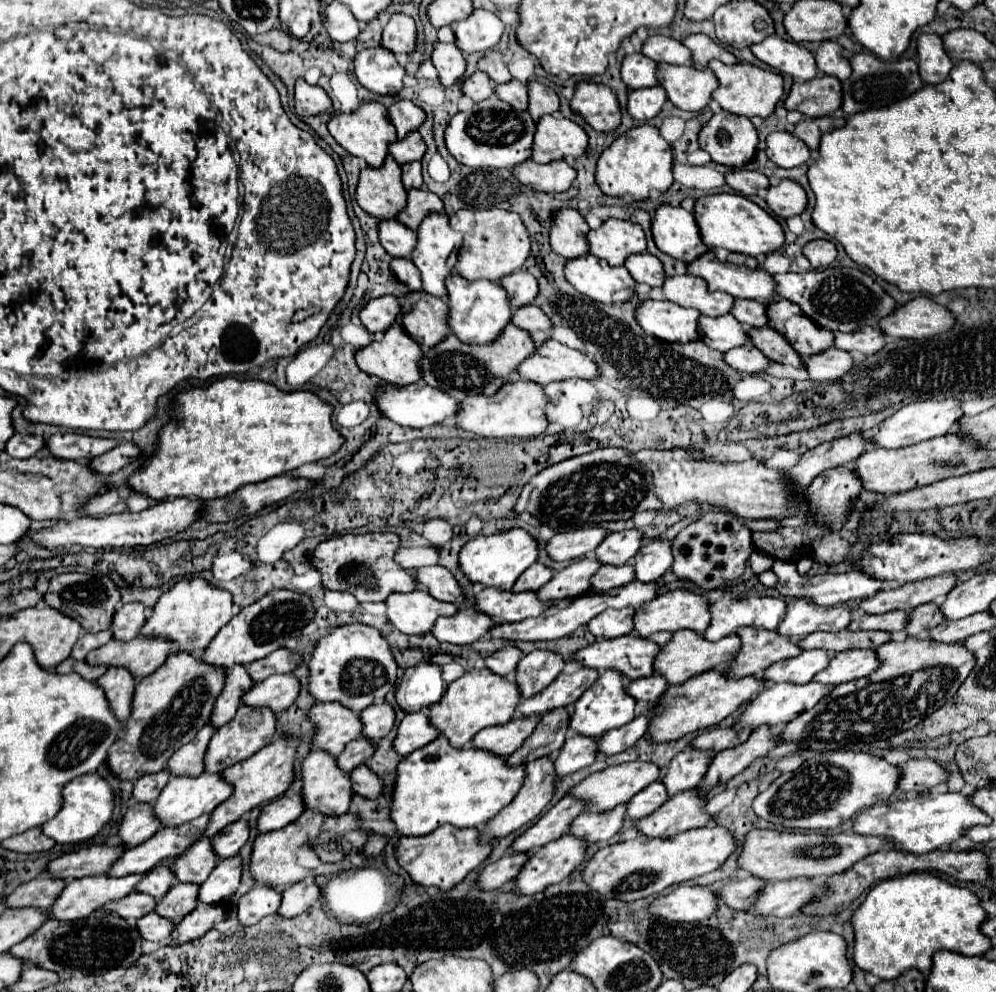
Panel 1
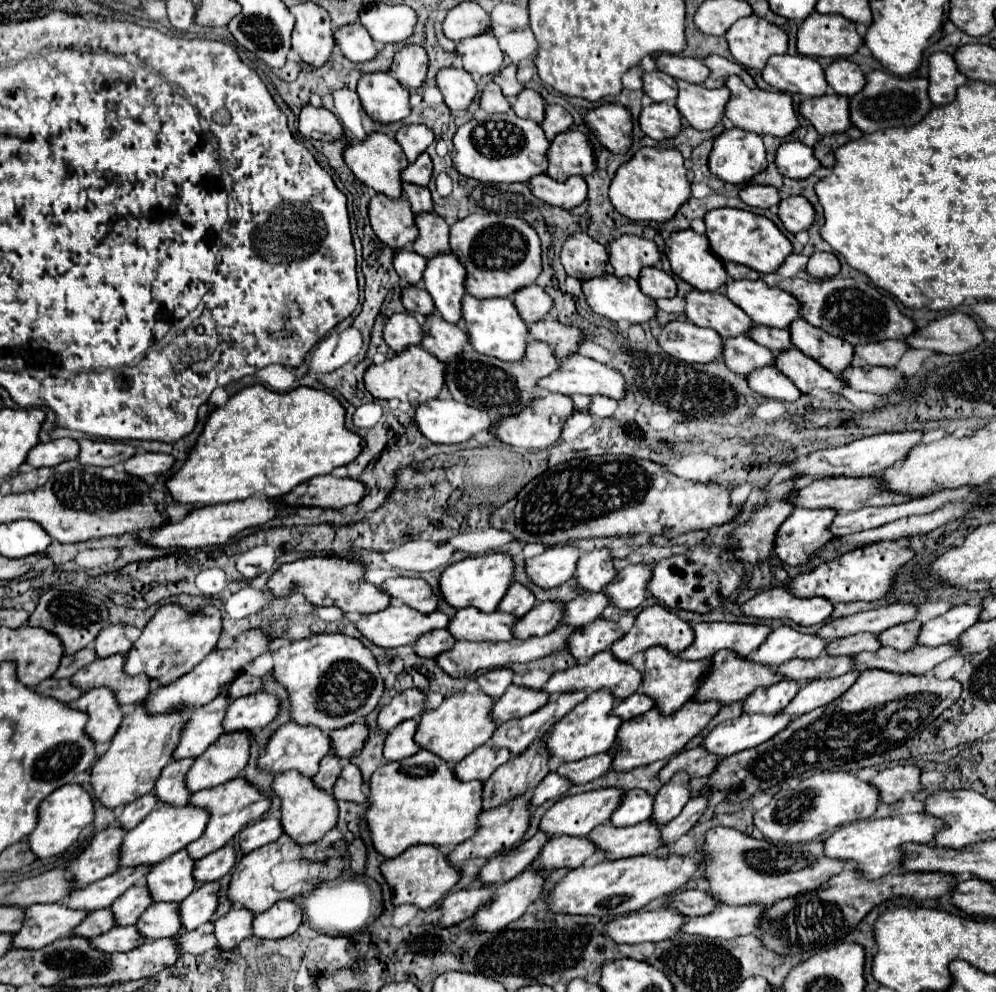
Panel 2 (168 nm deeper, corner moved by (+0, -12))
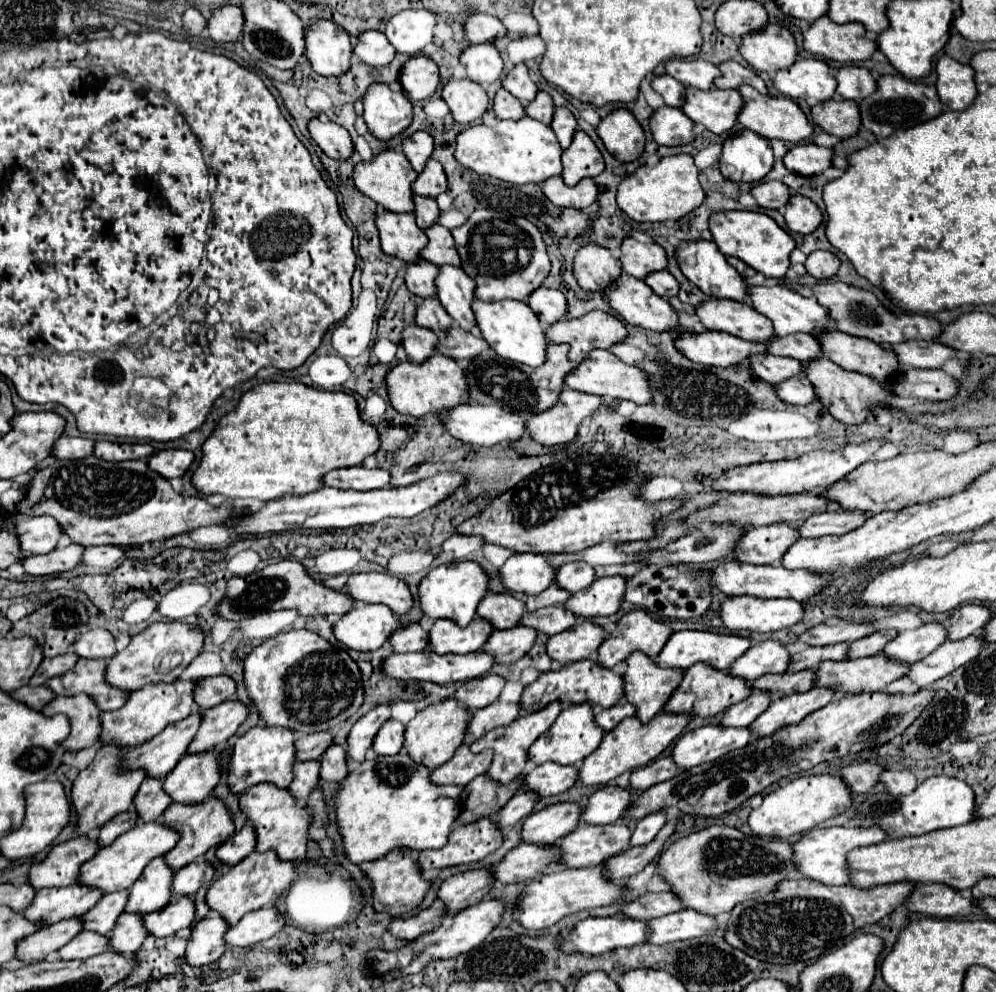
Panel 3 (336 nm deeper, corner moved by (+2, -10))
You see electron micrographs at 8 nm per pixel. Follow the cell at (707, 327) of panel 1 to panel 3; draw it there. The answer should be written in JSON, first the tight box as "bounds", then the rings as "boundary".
{"bounds":[748,354,802,382],"boundary":[[[752,354],[748,358],[748,368],[764,382],[780,382],[784,378],[802,374],[802,364],[792,358],[780,358],[772,354]]]}

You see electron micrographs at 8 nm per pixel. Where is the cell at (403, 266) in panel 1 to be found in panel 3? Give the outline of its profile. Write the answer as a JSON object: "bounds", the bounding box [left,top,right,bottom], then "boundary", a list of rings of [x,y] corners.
{"bounds":[416,296,452,332],"boundary":[[[430,296],[430,298],[420,300],[420,304],[416,306],[416,324],[426,326],[434,332],[444,332],[452,326],[452,318],[448,318],[440,302],[436,302],[436,298]]]}

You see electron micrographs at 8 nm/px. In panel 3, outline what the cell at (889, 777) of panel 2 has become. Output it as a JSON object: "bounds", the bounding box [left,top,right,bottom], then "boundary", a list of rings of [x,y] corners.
{"bounds":[842,762,886,794],"boundary":[[[878,762],[850,764],[850,766],[842,768],[842,778],[852,788],[854,794],[866,794],[876,788],[884,770],[886,770],[886,766],[882,766]]]}

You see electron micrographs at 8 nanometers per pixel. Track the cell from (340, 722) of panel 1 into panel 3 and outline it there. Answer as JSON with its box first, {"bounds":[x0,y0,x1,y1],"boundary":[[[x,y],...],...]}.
{"bounds":[228,726,296,792],"boundary":[[[256,726],[238,738],[232,748],[228,784],[232,792],[246,792],[260,782],[274,782],[280,788],[292,784],[292,766],[296,764],[296,734],[292,730],[280,730],[280,726]]]}

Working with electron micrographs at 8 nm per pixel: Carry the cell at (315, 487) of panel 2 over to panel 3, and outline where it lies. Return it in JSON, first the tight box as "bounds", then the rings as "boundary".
{"bounds":[322,466,390,490],"boundary":[[[360,466],[352,468],[342,468],[342,470],[332,470],[324,474],[322,486],[330,488],[344,488],[344,490],[376,490],[384,488],[390,484],[390,474],[388,470],[368,470]]]}

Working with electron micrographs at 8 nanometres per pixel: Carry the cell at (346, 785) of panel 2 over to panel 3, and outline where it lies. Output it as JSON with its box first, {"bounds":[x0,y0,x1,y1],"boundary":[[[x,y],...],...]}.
{"bounds":[320,744,348,782],"boundary":[[[332,744],[322,760],[320,760],[320,778],[326,782],[344,782],[344,778],[348,776],[348,758],[346,758],[346,750],[338,744]]]}

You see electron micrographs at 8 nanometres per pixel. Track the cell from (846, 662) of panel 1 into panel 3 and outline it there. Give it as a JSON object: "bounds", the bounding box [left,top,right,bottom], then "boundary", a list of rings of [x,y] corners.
{"bounds":[752,688,838,738],"boundary":[[[812,688],[804,694],[790,694],[788,698],[776,698],[768,710],[764,714],[760,714],[760,718],[756,718],[752,722],[752,732],[756,738],[760,736],[768,736],[772,732],[776,732],[782,726],[788,724],[796,724],[800,722],[804,716],[812,714],[814,710],[826,706],[828,702],[832,702],[832,698],[838,694],[838,690],[832,688]]]}

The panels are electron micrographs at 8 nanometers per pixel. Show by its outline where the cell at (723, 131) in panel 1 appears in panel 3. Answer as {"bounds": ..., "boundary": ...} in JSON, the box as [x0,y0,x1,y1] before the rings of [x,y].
{"bounds":[718,130,772,182],"boundary":[[[738,130],[726,138],[718,162],[722,176],[732,182],[760,182],[772,164],[770,140],[748,130]]]}

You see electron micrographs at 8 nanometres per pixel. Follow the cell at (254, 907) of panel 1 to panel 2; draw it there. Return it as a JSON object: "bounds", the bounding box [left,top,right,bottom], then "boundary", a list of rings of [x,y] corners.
{"bounds":[214,906,254,950],"boundary":[[[232,906],[230,912],[214,922],[214,936],[216,936],[216,946],[218,950],[234,950],[244,938],[250,938],[250,924],[254,916],[250,912]]]}

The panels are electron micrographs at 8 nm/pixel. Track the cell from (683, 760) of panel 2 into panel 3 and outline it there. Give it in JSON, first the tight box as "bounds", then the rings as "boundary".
{"bounds":[630,756,680,790],"boundary":[[[666,756],[666,758],[658,758],[656,762],[644,768],[634,770],[630,776],[630,782],[632,782],[632,788],[636,790],[648,790],[648,786],[656,786],[660,782],[674,778],[678,770],[680,768],[676,768],[676,762],[672,762],[672,756]]]}

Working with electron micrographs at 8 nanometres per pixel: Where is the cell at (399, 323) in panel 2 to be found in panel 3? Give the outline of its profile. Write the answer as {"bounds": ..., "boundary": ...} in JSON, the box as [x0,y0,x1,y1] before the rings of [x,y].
{"bounds":[402,326,438,362],"boundary":[[[406,326],[402,330],[402,346],[406,348],[406,354],[412,362],[424,362],[436,352],[438,336],[422,326]]]}

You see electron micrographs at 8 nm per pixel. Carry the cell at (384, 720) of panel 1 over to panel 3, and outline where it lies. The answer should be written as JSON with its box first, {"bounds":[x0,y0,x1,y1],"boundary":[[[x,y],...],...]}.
{"bounds":[296,732,334,760],"boundary":[[[320,732],[320,734],[302,734],[296,740],[296,748],[298,760],[320,760],[320,756],[324,754],[324,750],[328,750],[328,746],[332,746],[334,738],[330,732]]]}

